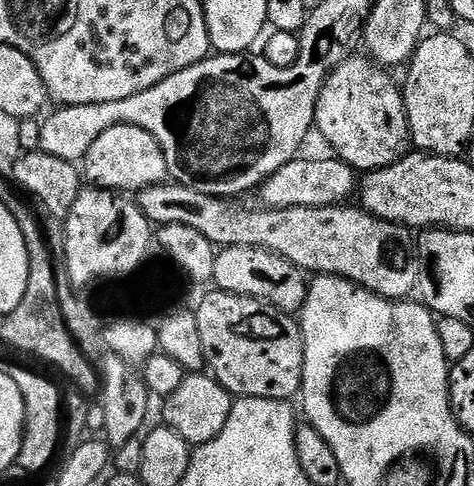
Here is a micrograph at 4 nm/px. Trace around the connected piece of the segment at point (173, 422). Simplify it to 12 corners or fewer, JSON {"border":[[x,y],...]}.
{"border":[[205,371],[165,397],[170,428],[151,427],[143,450],[179,452],[212,442],[235,397]]}

